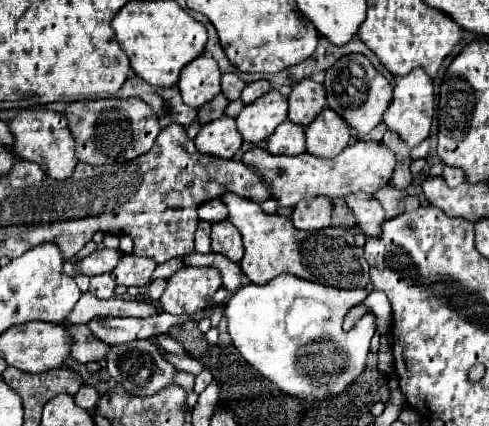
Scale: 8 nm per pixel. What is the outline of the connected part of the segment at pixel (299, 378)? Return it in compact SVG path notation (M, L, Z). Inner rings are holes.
M280 274L280 278L264 286L242 286L230 300L226 292L228 290L220 288L212 304L224 304L234 346L248 364L282 392L306 400L308 404L320 402L326 396L344 392L344 388L364 370L370 338L376 332L374 316L368 312L352 330L346 332L342 328L348 308L360 304L368 296L364 288L340 290Z

